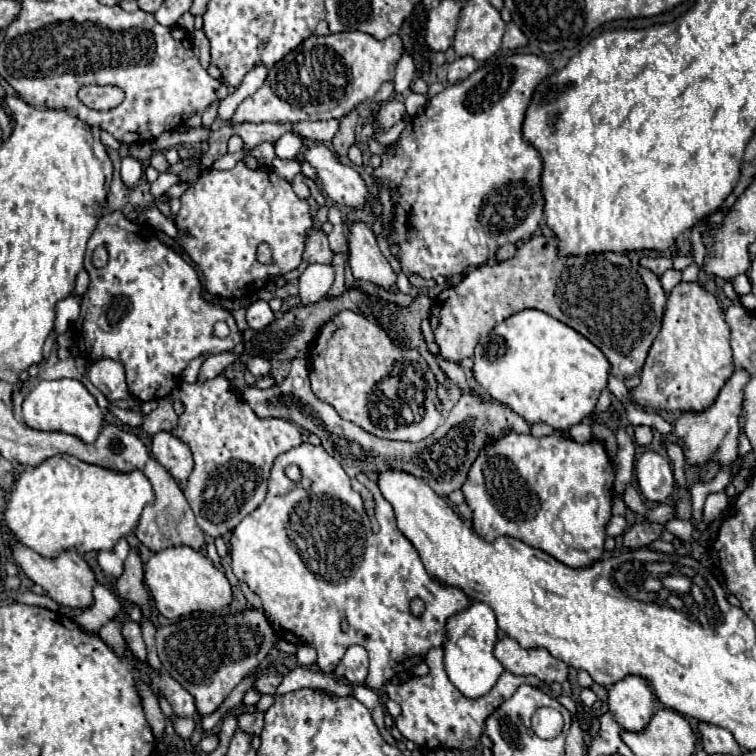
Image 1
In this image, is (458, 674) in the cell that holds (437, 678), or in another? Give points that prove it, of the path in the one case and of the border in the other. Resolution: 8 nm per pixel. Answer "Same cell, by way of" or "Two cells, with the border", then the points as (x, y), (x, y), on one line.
Two cells, with the border (442, 649), (445, 670), (449, 675), (449, 680), (455, 684), (464, 697), (473, 700), (486, 697), (487, 694), (491, 693), (499, 678), (506, 671)

